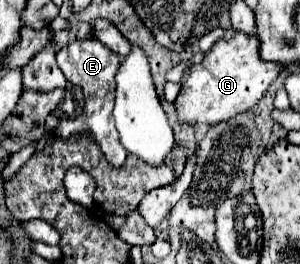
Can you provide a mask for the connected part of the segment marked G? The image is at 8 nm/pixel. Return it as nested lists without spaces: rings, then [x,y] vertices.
[[[236,31],[234,37],[230,37],[228,41],[218,39],[206,53],[204,61],[190,67],[186,87],[174,101],[180,123],[218,125],[244,111],[250,111],[266,95],[268,87],[282,71],[280,63],[262,61],[258,51],[260,51],[258,35],[246,35]]]

